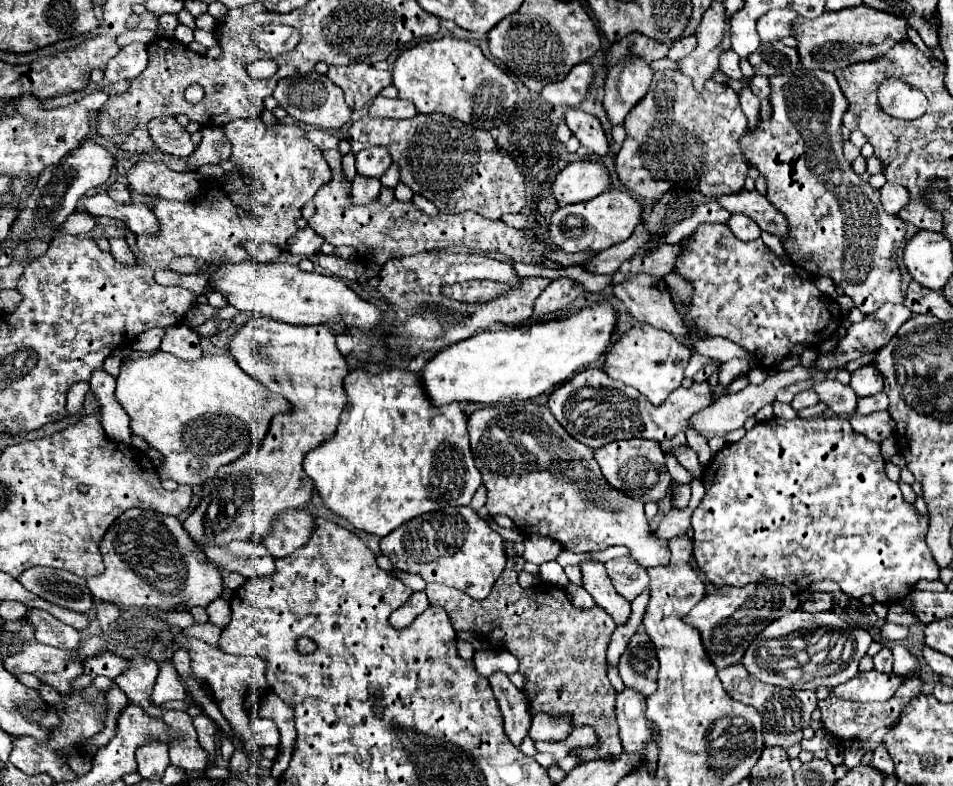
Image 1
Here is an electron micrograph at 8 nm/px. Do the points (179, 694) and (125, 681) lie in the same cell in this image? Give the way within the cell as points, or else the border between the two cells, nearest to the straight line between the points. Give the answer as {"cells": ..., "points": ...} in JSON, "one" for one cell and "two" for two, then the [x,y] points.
{"cells":"two","points":[[160,662],[159,676],[157,683],[153,687],[150,702],[162,707]]}

